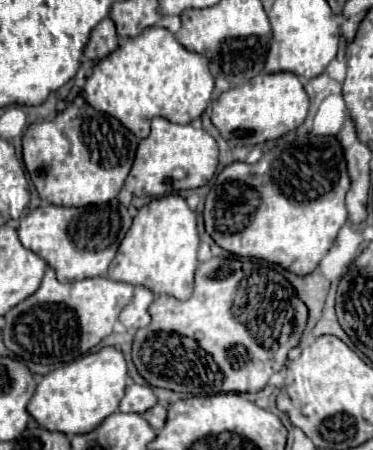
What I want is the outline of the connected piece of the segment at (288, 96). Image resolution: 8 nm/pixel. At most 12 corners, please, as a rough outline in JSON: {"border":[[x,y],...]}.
{"border":[[293,73],[257,75],[213,101],[237,145],[303,125],[309,97]]}

